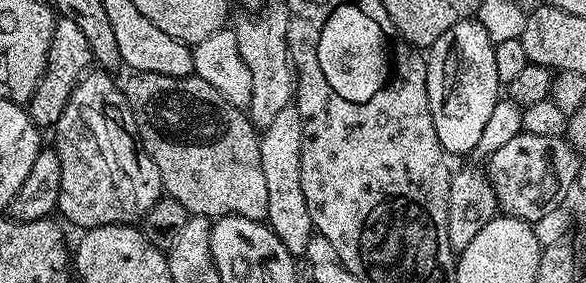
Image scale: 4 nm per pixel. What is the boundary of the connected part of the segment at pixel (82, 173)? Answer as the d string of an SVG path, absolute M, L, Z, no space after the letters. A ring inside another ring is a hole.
M88 71L76 82L74 91L68 97L66 107L54 127L56 142L54 148L58 155L58 163L62 167L62 187L58 191L58 213L65 222L77 225L80 231L97 229L103 225L120 225L120 205L112 191L110 173L106 163L100 157L100 151L92 137L88 135L82 123L82 109L78 105L98 107L98 109L122 109L128 106L124 90L119 84L112 82L113 74L108 71Z

